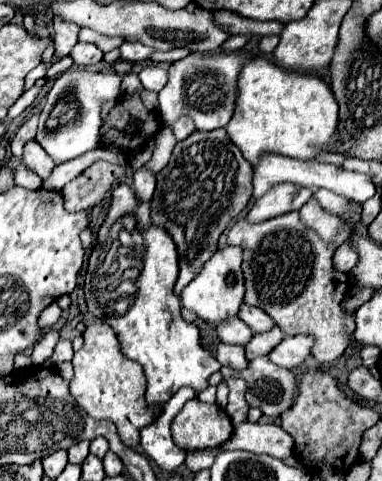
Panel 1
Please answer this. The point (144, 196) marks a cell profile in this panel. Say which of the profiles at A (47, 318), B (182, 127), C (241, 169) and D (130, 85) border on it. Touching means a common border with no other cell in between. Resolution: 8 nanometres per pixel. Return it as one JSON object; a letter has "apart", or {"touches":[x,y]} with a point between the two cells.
{"A":"apart","B":"apart","C":{"touches":[154,189]},"D":"apart"}

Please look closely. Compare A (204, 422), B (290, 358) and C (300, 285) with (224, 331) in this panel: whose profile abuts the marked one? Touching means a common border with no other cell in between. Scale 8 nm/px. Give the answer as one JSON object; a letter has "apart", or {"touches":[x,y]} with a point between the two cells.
{"A":"apart","B":"apart","C":"apart"}

